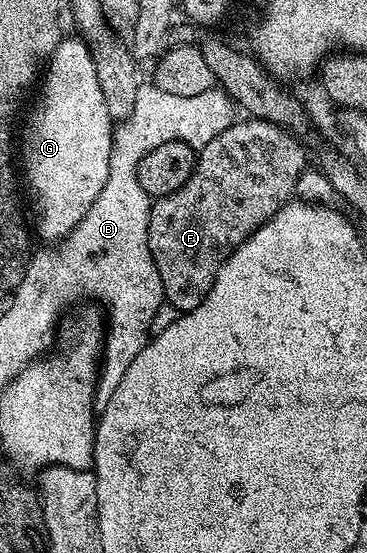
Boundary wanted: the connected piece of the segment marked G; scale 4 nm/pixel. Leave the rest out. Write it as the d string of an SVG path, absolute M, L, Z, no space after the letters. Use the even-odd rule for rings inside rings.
M67 37L62 39L47 61L43 74L45 80L37 100L38 107L30 114L23 134L23 162L37 204L39 232L45 239L55 242L75 228L104 188L108 180L109 154L114 136L113 121L97 81L91 49L86 41L79 40Z

